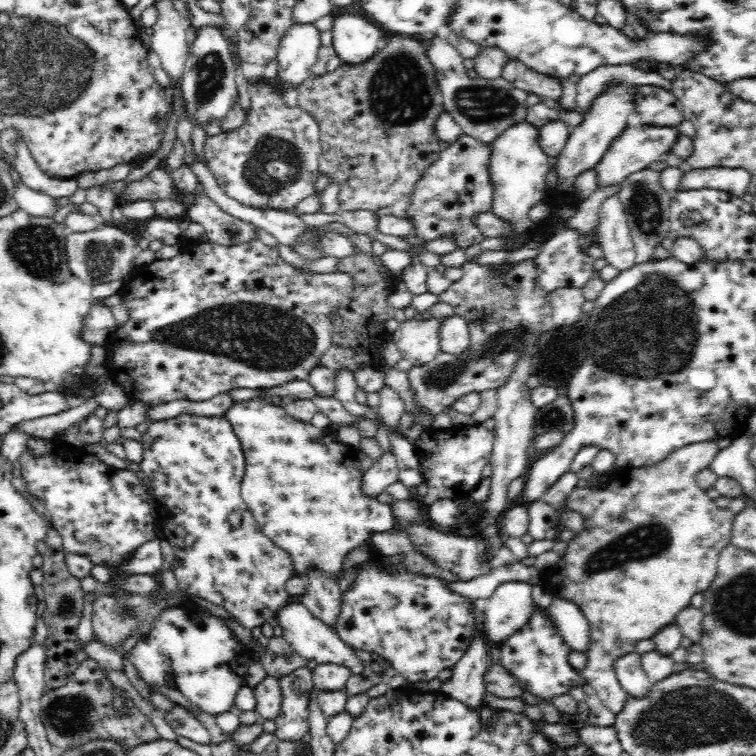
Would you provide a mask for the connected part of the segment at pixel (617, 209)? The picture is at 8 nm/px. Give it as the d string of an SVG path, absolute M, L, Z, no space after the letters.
M617 195L609 196L599 208L598 239L604 260L621 272L636 263L636 254L624 207Z

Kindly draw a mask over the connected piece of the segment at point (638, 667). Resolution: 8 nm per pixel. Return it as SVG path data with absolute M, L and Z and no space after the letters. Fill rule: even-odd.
M636 651L616 658L614 671L616 671L619 683L624 687L629 697L644 698L653 685L646 671L642 668L641 654Z

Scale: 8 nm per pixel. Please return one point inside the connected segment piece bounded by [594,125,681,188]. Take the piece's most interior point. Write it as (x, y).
(635, 148)

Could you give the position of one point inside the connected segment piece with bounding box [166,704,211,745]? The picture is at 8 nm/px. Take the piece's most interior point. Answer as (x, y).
(181, 721)

